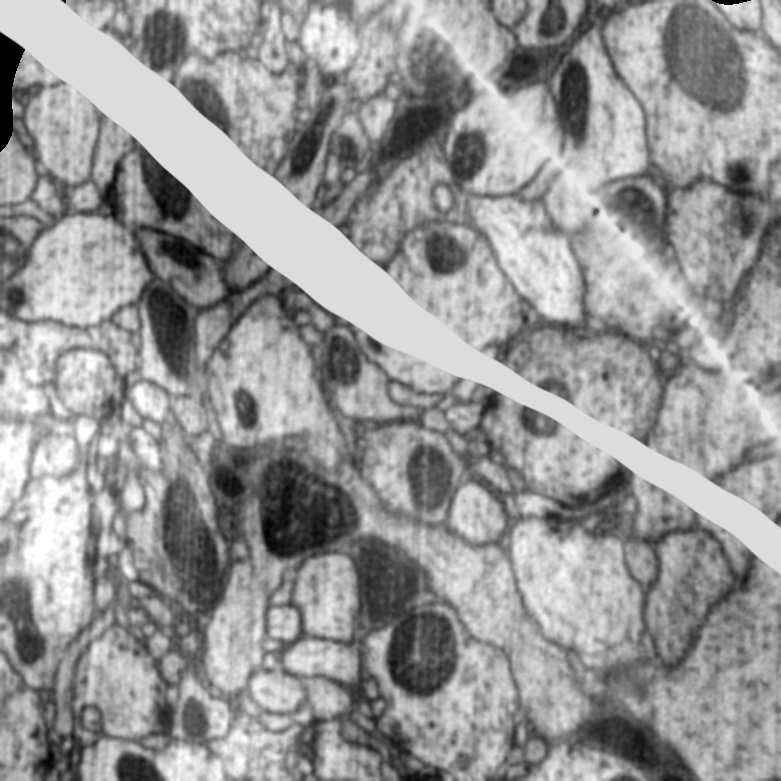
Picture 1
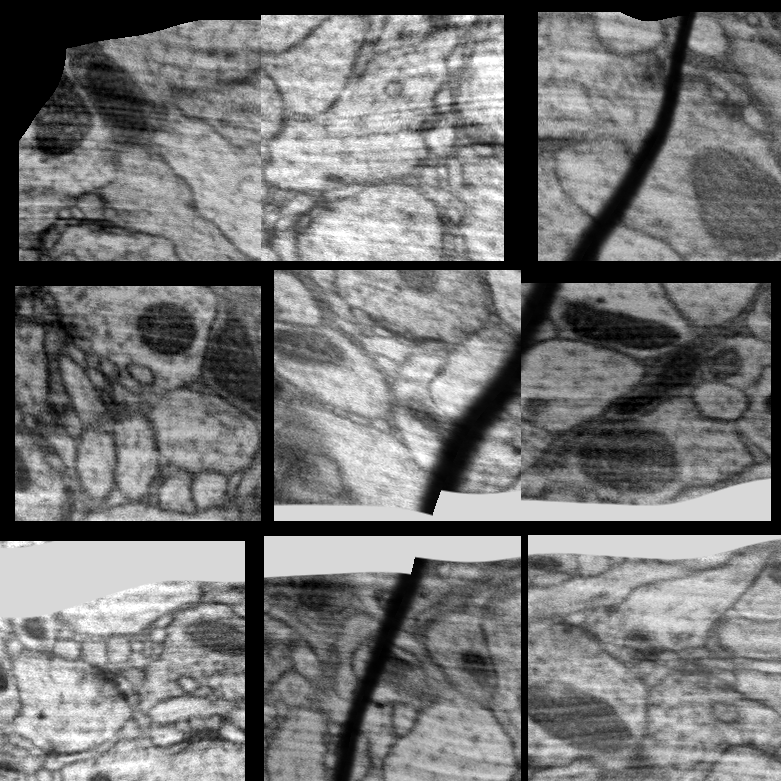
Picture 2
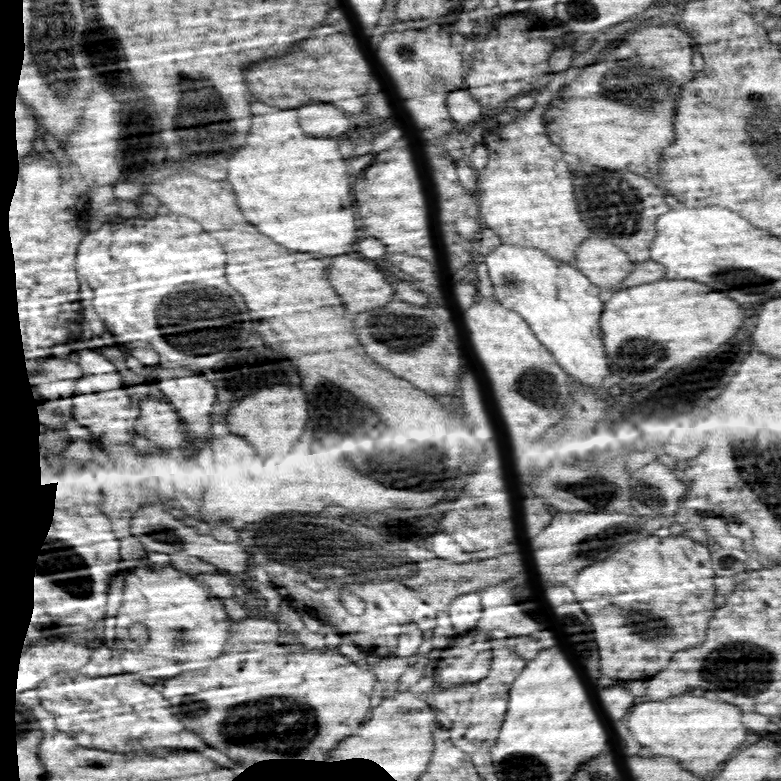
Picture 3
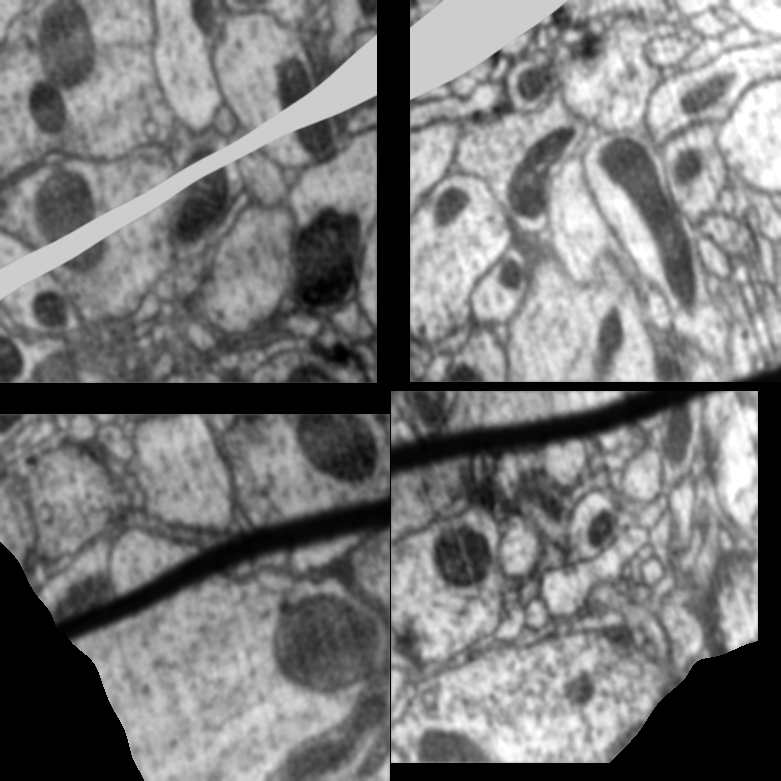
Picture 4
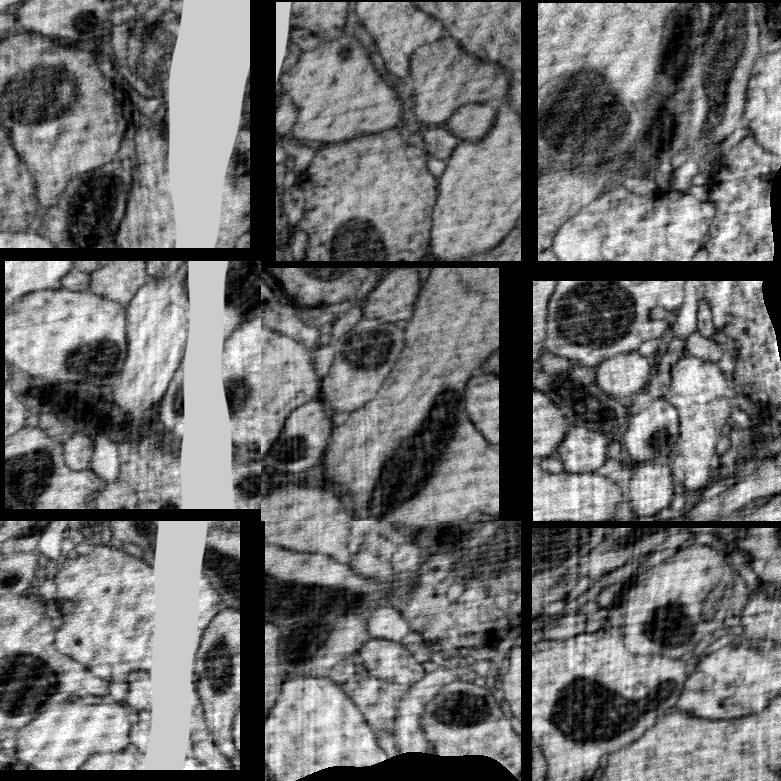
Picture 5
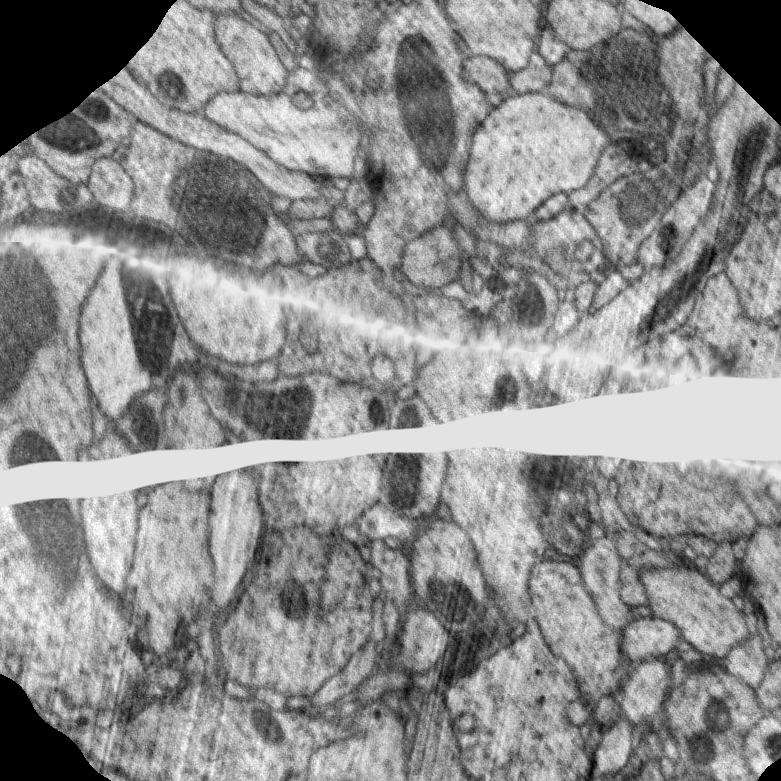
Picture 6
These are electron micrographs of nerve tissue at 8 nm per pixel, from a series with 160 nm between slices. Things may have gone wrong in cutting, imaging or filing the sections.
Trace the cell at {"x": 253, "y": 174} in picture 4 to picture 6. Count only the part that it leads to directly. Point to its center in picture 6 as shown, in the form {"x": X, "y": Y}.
{"x": 190, "y": 427}

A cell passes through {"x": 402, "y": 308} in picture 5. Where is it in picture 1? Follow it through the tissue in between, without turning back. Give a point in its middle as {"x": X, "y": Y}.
{"x": 473, "y": 511}

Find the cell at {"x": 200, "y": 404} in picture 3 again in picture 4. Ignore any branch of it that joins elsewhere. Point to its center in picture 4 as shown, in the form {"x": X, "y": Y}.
{"x": 517, "y": 551}

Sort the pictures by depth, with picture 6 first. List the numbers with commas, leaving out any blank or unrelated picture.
6, 2, 1, 3, 5, 4

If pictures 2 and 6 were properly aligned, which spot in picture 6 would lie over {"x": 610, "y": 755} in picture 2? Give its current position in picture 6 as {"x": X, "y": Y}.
{"x": 429, "y": 50}

